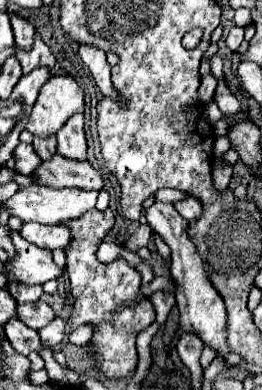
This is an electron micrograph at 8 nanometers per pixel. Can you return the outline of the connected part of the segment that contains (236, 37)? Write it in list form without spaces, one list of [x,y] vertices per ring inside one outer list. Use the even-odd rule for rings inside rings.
[[[233,26],[233,28],[229,30],[227,38],[225,38],[225,44],[227,44],[229,50],[237,50],[237,48],[241,46],[241,42],[243,42],[243,28]]]

